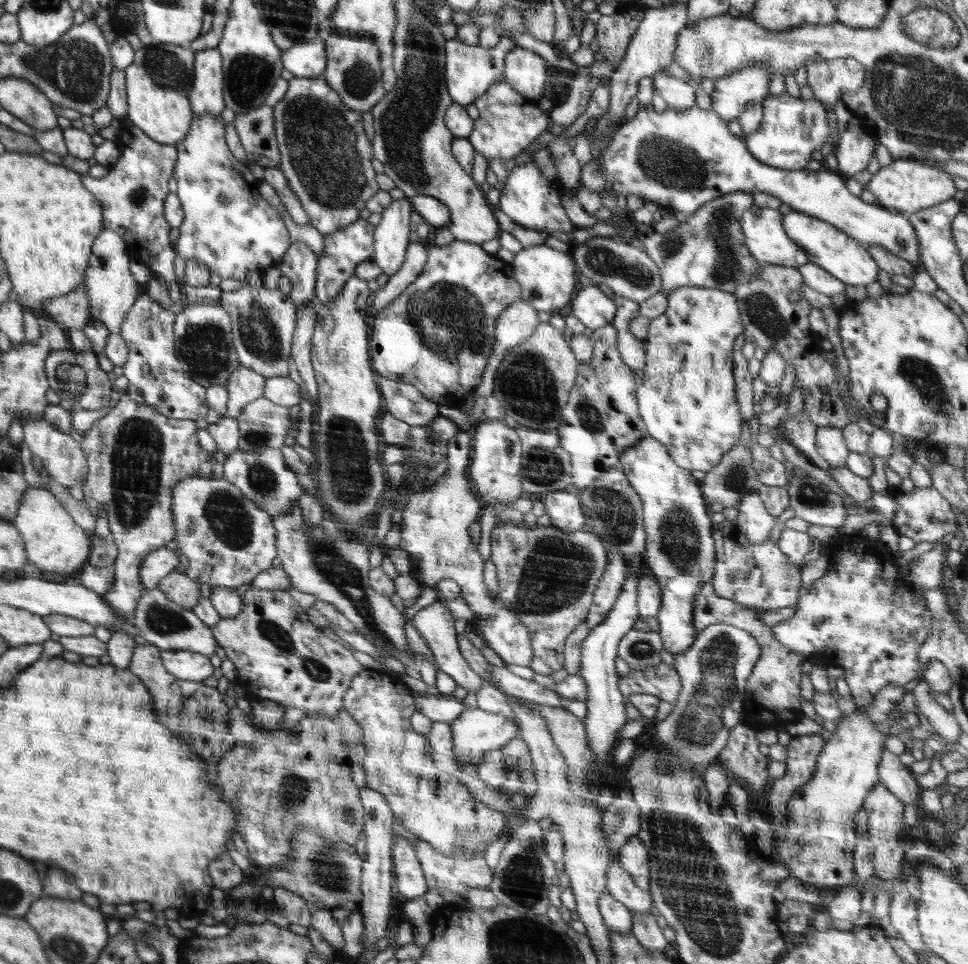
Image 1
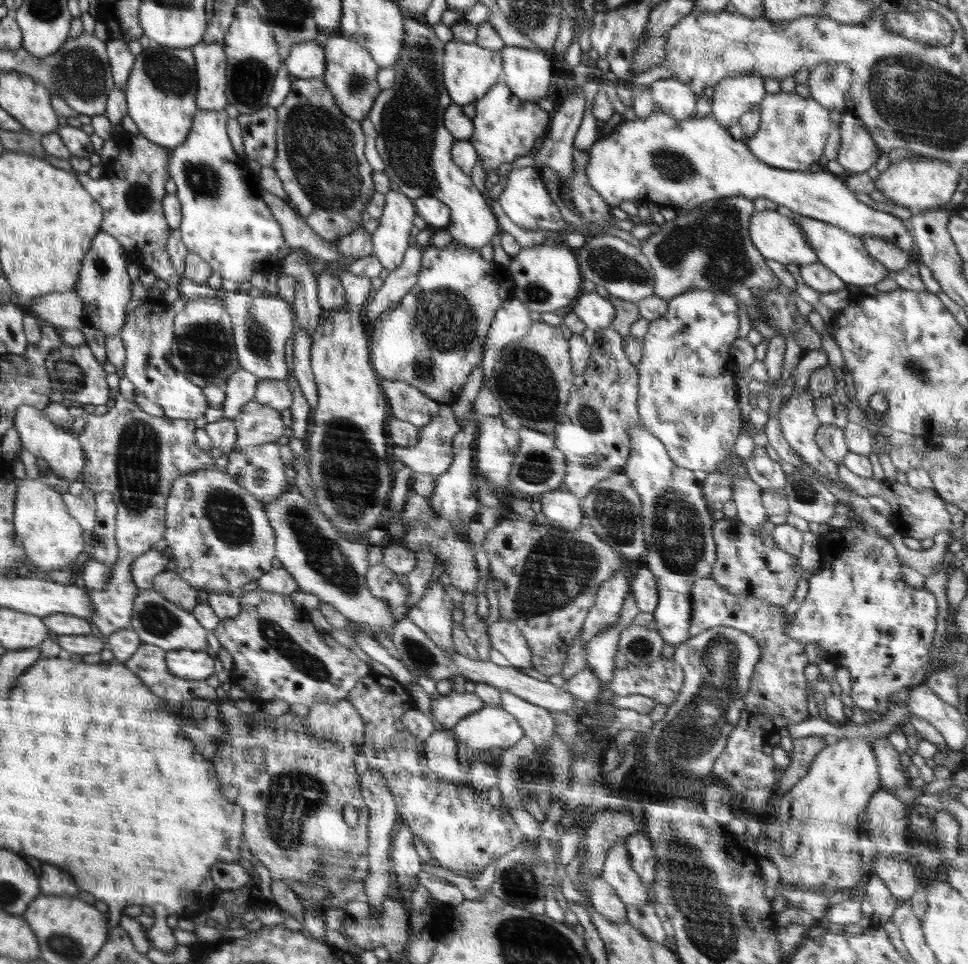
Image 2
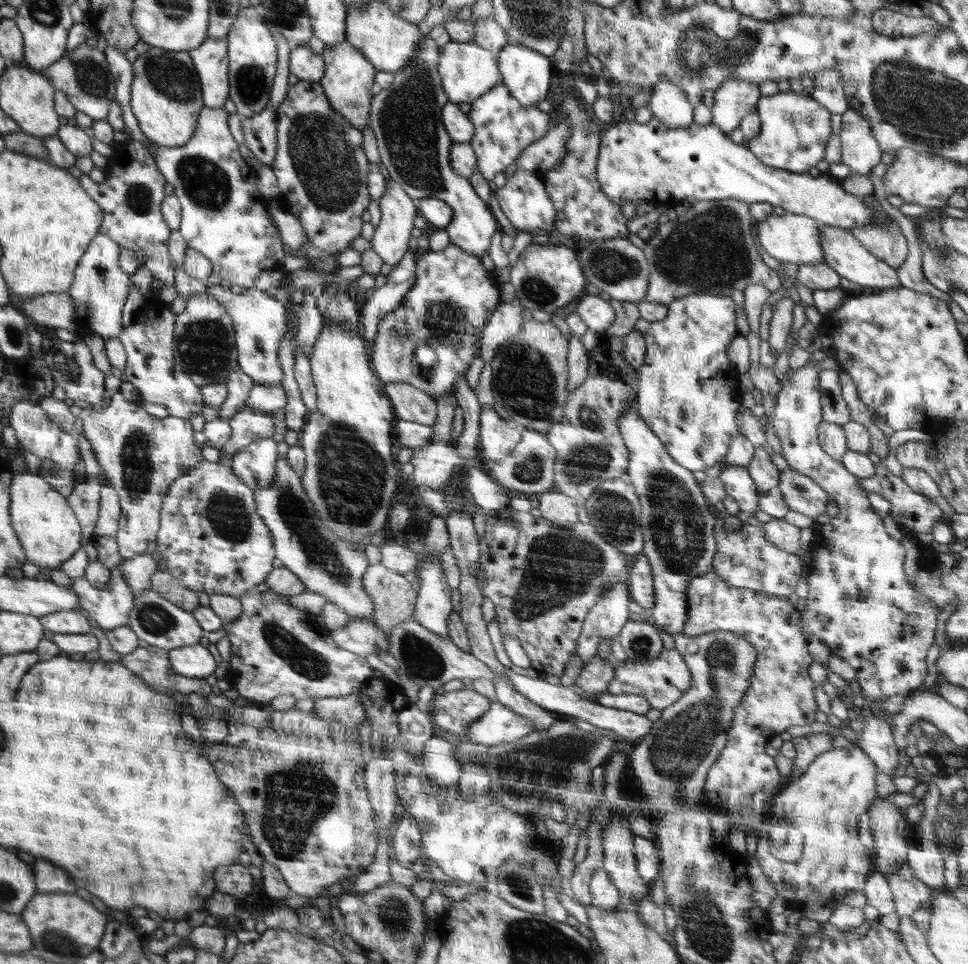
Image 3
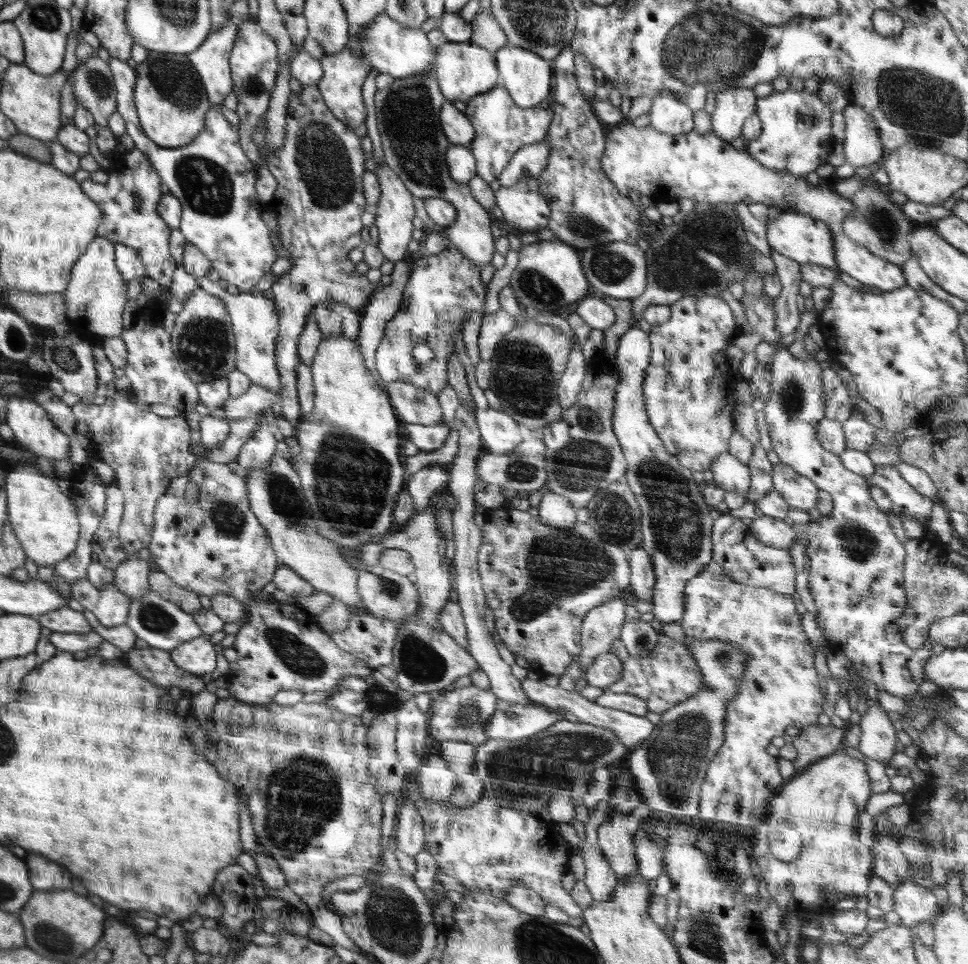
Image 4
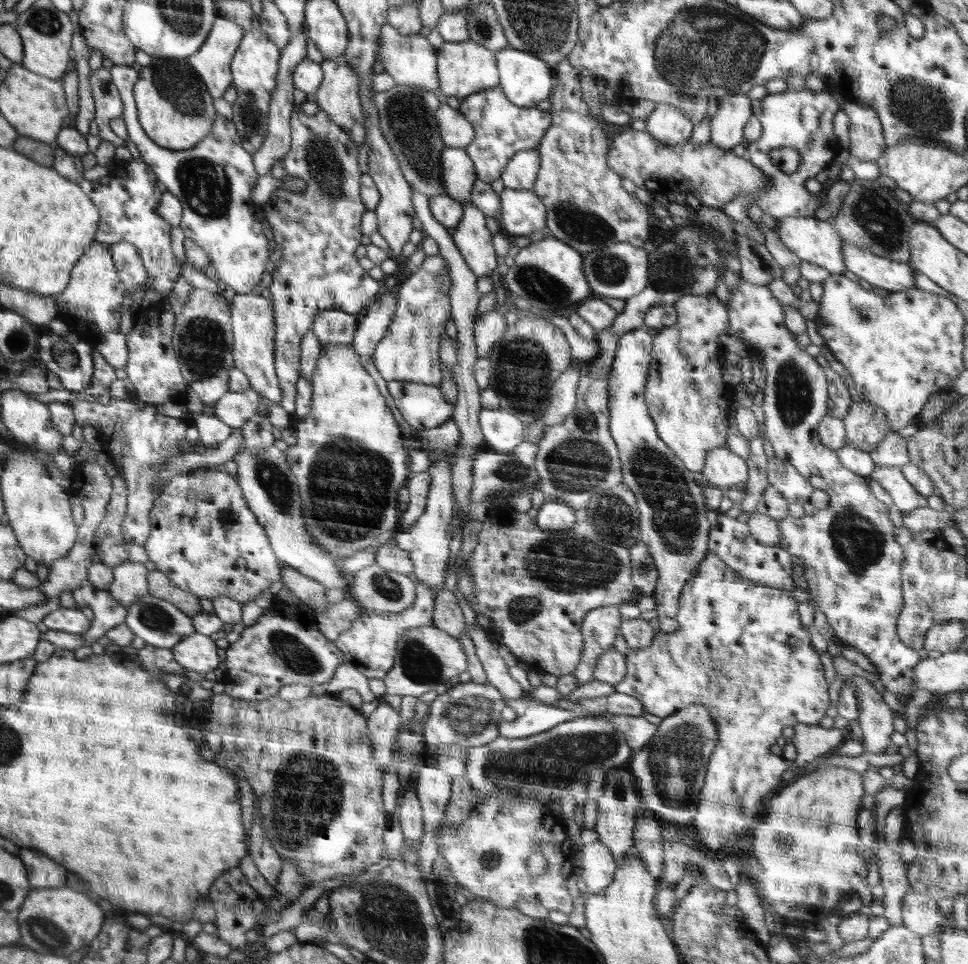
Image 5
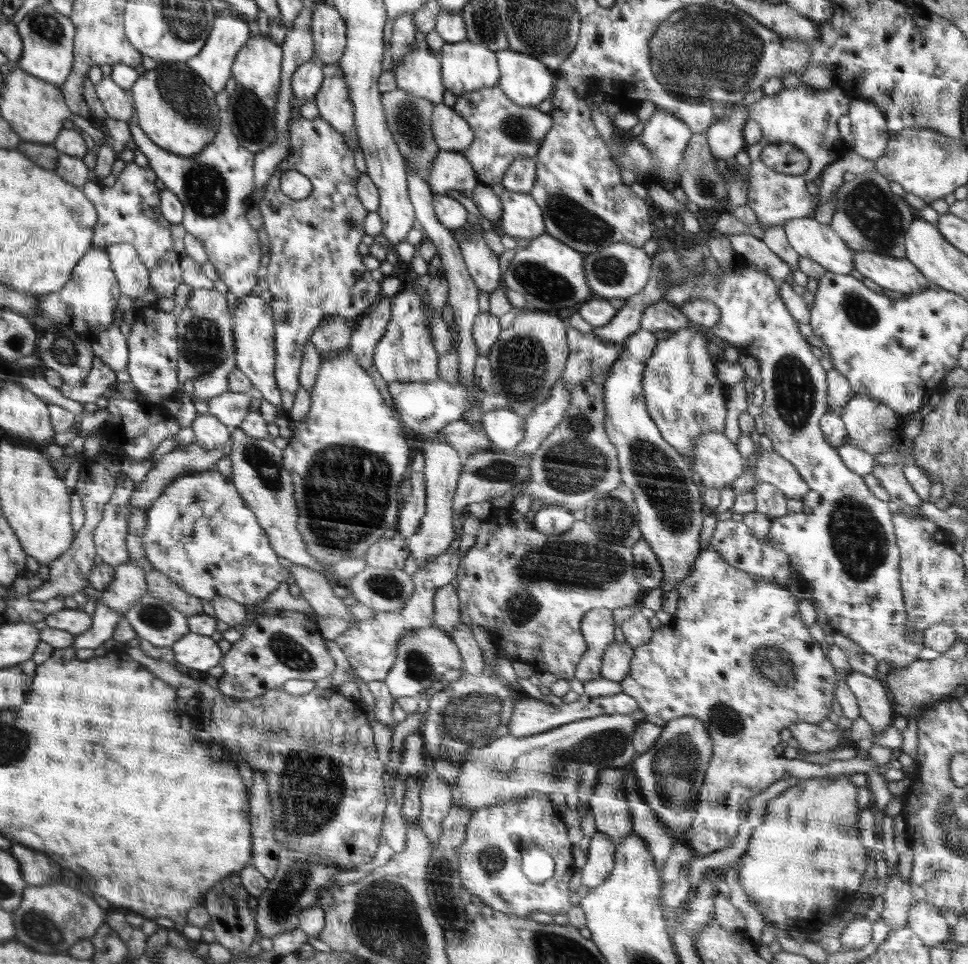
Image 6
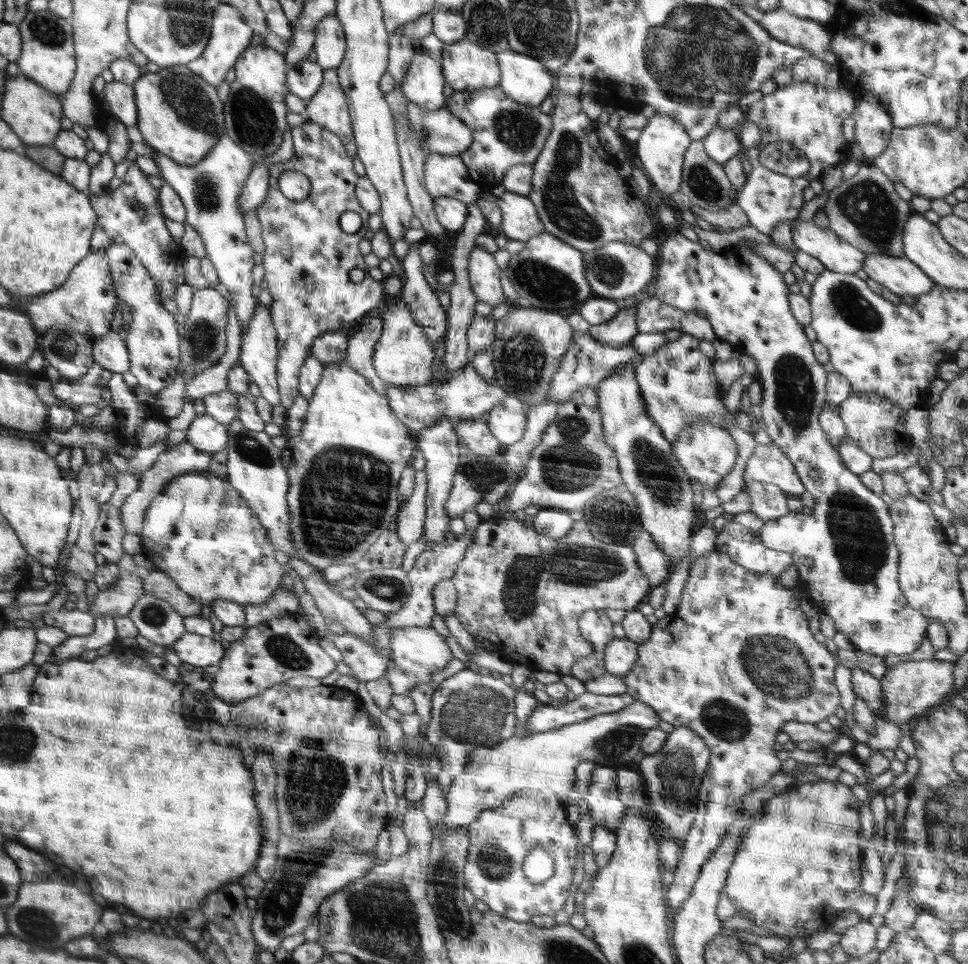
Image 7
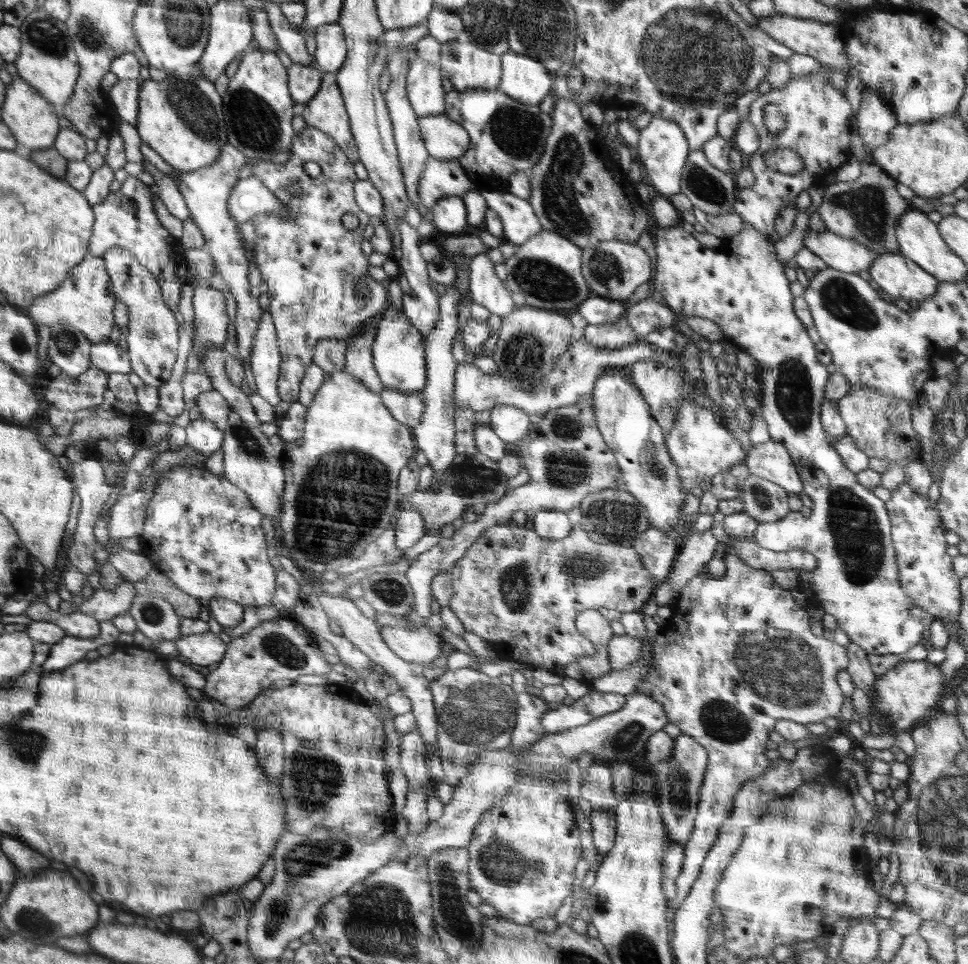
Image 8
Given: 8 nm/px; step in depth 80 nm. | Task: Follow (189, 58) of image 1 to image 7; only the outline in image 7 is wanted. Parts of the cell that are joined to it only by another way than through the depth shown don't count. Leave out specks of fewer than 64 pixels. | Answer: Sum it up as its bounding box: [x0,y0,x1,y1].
[133,65,226,165]

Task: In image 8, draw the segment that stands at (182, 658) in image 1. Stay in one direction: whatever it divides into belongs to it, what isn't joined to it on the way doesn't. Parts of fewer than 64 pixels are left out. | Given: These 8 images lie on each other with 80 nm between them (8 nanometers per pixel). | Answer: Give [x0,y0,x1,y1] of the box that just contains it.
[175,629,227,667]

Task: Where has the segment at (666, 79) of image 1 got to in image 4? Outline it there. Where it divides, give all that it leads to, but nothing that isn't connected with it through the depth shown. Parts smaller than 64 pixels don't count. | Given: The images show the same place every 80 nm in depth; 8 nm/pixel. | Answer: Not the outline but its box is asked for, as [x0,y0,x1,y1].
[647,92,693,135]

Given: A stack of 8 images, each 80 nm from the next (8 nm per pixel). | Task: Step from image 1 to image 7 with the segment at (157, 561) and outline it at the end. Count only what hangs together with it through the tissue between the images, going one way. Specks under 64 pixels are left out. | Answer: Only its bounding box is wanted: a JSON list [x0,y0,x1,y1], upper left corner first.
[89,571,145,618]

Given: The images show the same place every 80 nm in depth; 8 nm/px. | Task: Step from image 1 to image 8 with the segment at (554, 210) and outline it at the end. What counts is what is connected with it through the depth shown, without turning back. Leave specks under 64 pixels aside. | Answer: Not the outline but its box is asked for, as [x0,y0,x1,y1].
[482,188,543,244]

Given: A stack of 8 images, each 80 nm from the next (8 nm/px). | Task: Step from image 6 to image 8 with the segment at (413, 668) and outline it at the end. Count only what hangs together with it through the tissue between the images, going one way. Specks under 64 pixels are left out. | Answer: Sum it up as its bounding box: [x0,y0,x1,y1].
[378,626,442,664]

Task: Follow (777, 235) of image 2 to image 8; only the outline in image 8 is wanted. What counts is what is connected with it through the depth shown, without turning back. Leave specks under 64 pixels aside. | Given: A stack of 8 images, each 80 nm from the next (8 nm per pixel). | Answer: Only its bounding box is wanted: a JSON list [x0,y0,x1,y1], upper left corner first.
[803,230,880,273]

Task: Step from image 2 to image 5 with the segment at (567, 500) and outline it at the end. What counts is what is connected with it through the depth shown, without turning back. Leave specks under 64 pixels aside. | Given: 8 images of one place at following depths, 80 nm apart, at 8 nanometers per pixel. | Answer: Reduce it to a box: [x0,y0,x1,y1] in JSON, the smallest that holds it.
[536,498,576,530]

